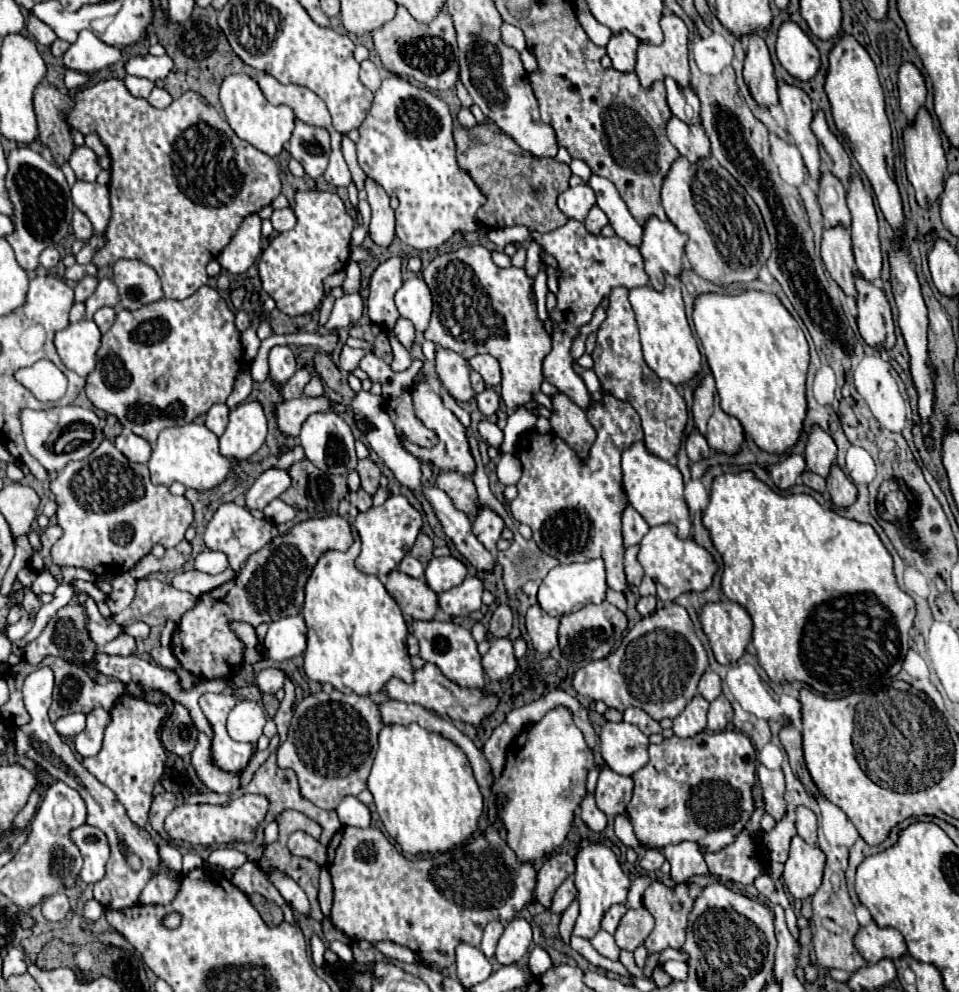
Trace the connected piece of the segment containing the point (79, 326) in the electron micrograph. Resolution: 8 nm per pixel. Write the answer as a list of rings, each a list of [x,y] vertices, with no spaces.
[[[80,320],[66,330],[56,332],[54,344],[64,366],[78,376],[88,376],[96,368],[96,352],[100,350],[100,330],[92,320]]]

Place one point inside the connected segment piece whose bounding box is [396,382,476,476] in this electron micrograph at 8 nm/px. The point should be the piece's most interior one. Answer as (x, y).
(452, 452)

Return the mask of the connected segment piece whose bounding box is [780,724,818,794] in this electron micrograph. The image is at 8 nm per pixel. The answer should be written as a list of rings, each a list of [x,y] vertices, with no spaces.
[[[788,724],[780,730],[780,742],[782,746],[786,748],[786,754],[788,754],[788,760],[790,760],[790,766],[792,766],[792,772],[800,778],[800,782],[804,784],[804,788],[812,794],[816,794],[816,786],[810,778],[810,772],[806,768],[806,762],[804,762],[804,748],[802,748],[802,734],[800,730],[794,726],[794,724]]]

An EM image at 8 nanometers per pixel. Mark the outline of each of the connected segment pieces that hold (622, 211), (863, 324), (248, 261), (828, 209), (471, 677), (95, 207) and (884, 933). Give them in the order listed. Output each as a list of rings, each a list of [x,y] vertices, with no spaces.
[[[592,176],[588,186],[596,192],[598,198],[598,208],[608,216],[612,228],[616,230],[616,234],[626,240],[628,244],[640,248],[640,232],[642,226],[634,220],[634,216],[628,212],[628,206],[624,204],[624,200],[620,198],[616,186],[600,176]]]
[[[856,272],[856,304],[858,304],[858,328],[868,346],[874,348],[892,348],[894,338],[894,320],[890,312],[890,304],[886,300],[886,294],[876,288],[874,284],[868,284],[860,272]]]
[[[258,214],[246,216],[242,220],[242,224],[236,230],[236,234],[232,236],[230,244],[218,256],[218,262],[224,270],[228,270],[230,274],[242,274],[254,264],[254,260],[262,252],[260,226],[262,226],[262,220]]]
[[[824,170],[818,180],[818,202],[824,216],[824,226],[846,226],[850,228],[850,210],[846,206],[846,190],[832,176],[832,172]]]
[[[414,620],[412,634],[420,642],[420,656],[426,662],[436,664],[446,678],[452,682],[466,686],[466,688],[484,688],[484,668],[480,664],[480,654],[476,650],[476,642],[470,630],[462,628],[454,622],[440,622],[440,620]]]
[[[76,182],[72,186],[72,202],[90,218],[94,226],[94,234],[104,234],[110,220],[108,186]]]
[[[874,922],[862,926],[854,938],[856,950],[866,958],[866,962],[876,964],[876,960],[900,960],[908,952],[904,936],[894,928],[878,928]]]

